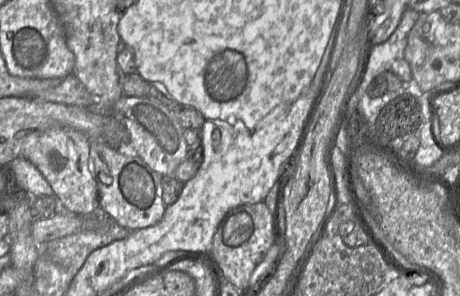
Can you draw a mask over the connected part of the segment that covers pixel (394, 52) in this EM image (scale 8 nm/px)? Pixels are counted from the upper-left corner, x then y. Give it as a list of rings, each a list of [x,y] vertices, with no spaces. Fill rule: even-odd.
[[[407,8],[392,35],[386,41],[372,46],[362,83],[352,100],[352,104],[362,98],[372,80],[384,71],[392,71],[403,82],[412,80],[412,71],[405,58],[405,48],[409,32],[419,14],[412,8]]]

